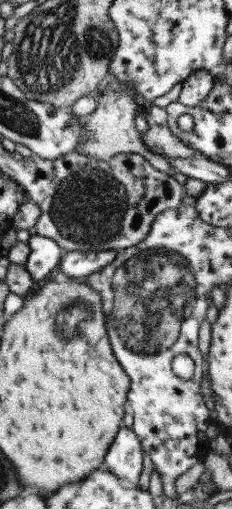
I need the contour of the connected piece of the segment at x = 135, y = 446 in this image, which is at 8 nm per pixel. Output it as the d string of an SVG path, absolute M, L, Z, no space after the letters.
M122 425L104 455L103 462L115 477L135 483L141 472L141 451L139 439L134 431Z

